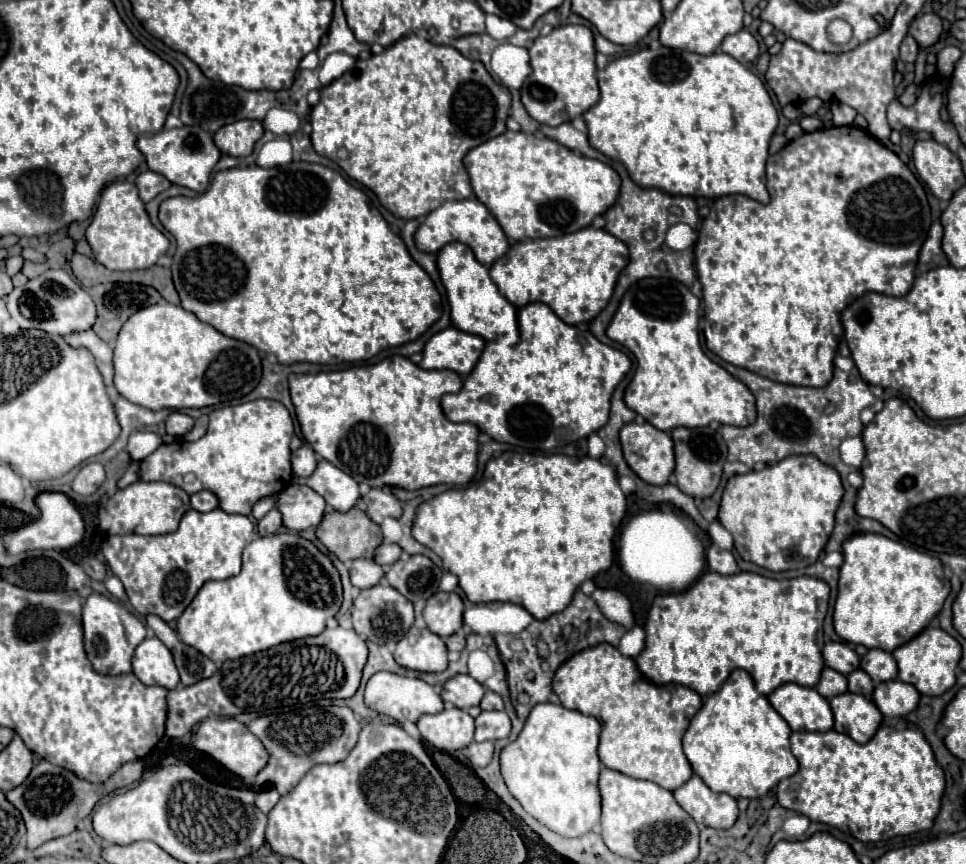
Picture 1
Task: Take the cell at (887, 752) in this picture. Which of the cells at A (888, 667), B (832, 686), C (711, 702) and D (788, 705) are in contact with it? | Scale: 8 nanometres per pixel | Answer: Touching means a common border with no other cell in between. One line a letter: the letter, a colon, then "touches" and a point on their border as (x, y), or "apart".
A: apart
B: apart
C: touches (793, 754)
D: touches (812, 731)

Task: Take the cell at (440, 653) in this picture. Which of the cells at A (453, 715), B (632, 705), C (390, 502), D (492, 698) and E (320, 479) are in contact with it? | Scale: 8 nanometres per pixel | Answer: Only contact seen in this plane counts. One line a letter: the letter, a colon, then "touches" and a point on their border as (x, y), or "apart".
A: apart
B: apart
C: apart
D: apart
E: apart

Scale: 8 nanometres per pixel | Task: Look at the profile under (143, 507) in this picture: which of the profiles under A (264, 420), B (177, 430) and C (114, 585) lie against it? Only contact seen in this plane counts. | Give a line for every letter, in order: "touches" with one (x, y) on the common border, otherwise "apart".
A: touches (166, 482)
B: apart
C: apart

